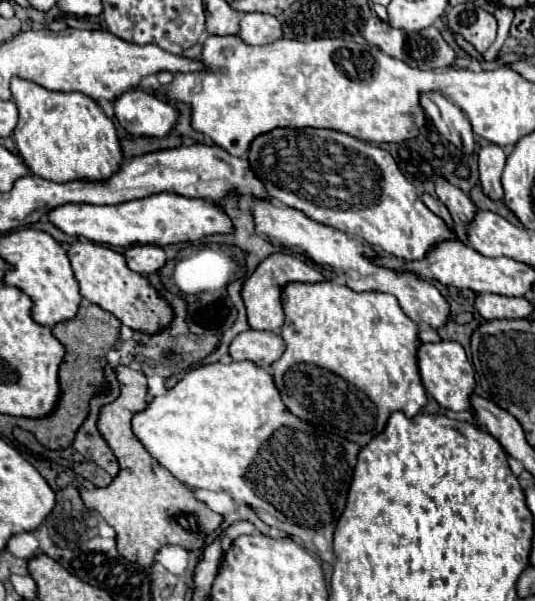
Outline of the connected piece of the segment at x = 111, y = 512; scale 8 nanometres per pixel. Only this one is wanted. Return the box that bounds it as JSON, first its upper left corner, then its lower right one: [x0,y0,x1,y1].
[82,366,224,566]

